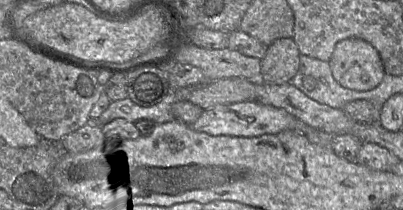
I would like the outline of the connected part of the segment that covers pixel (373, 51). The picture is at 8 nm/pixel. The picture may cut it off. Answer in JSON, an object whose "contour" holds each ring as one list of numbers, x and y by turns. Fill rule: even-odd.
{"contour":[[359,37,339,41,329,62,335,80,353,90,374,89,386,75,378,50]]}

